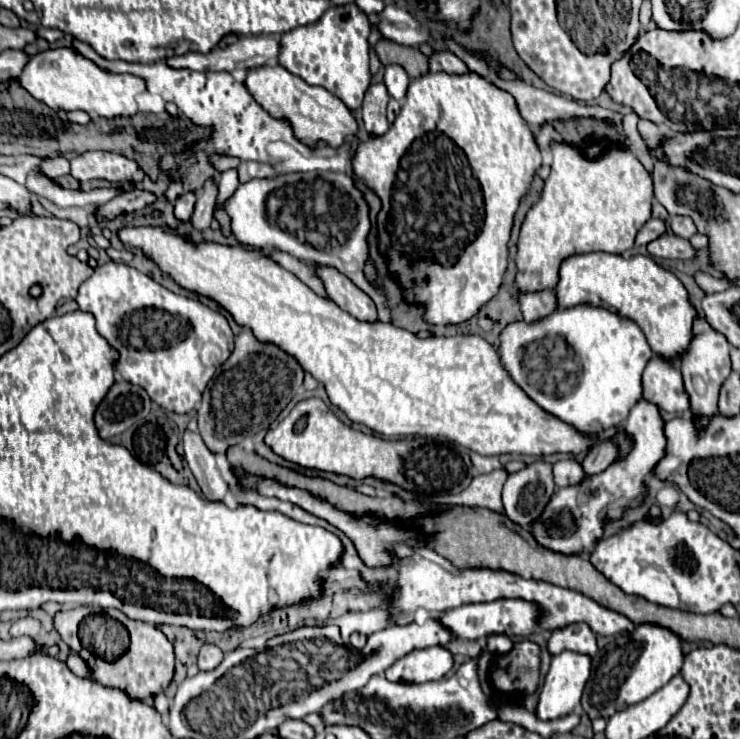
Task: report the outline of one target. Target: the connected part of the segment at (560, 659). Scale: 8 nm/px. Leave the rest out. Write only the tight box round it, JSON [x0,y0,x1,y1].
[535,650,591,720]

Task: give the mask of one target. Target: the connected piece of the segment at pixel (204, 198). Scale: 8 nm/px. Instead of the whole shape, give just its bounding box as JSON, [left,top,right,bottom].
[191,178,217,230]

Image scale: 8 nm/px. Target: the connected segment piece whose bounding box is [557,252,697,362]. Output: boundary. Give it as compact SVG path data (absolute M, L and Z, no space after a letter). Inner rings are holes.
M591 252L567 258L559 270L557 300L561 308L589 304L633 320L647 336L653 354L669 362L681 360L693 340L693 320L697 318L697 310L689 302L689 292L675 274L641 254L625 258L607 252Z

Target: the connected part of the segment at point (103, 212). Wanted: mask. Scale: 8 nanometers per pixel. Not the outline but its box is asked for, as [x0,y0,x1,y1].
[97,190,155,220]

